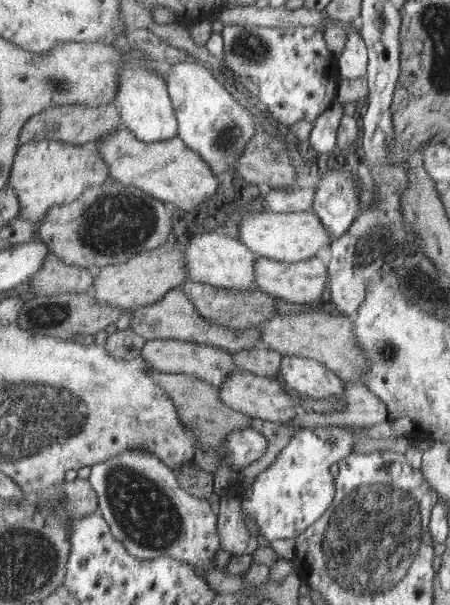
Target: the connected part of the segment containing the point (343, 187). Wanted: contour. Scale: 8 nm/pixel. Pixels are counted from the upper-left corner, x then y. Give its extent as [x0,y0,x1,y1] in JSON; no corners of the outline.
[312,168,361,240]

